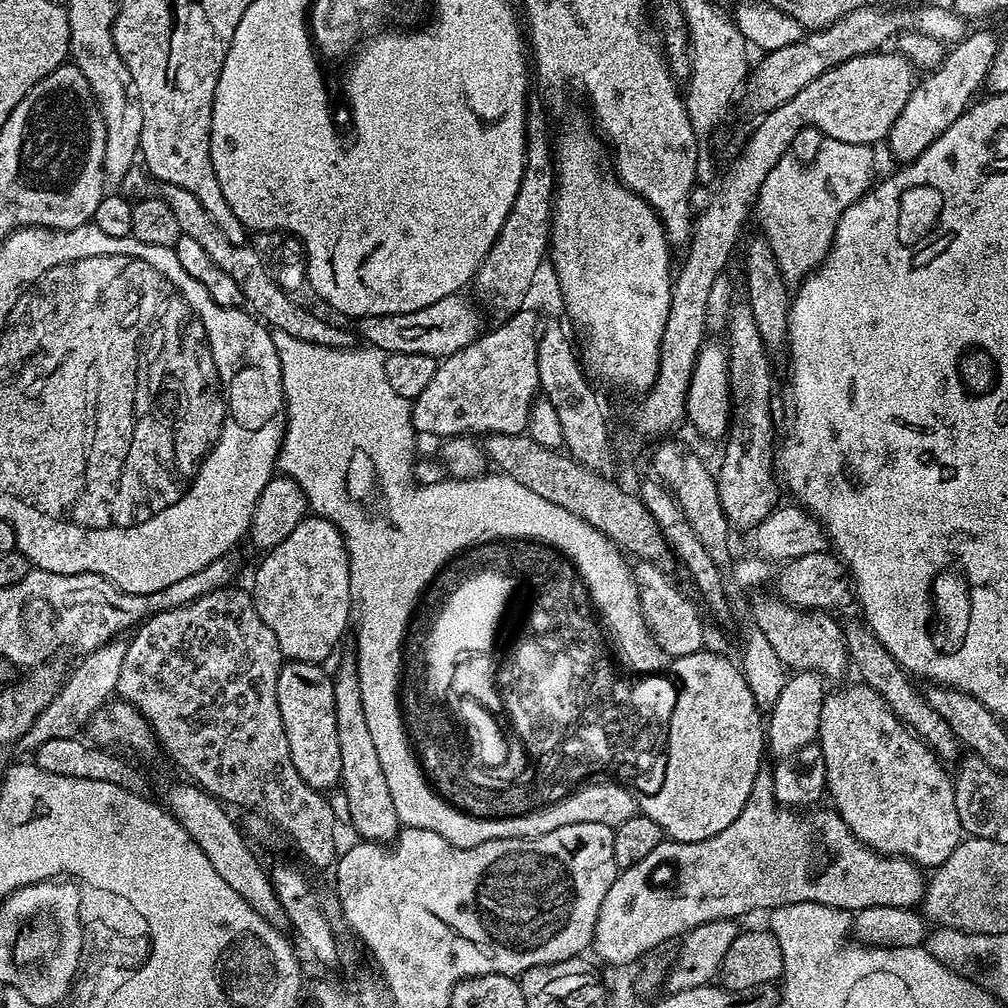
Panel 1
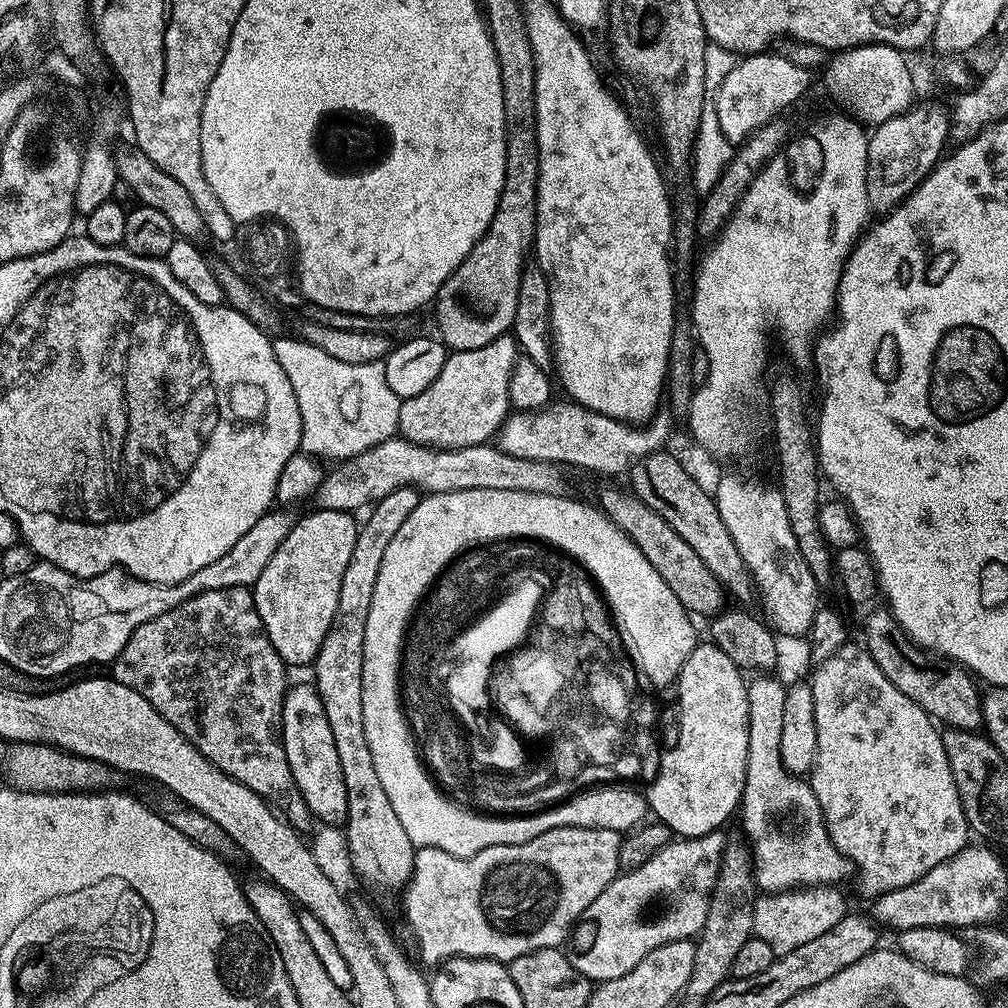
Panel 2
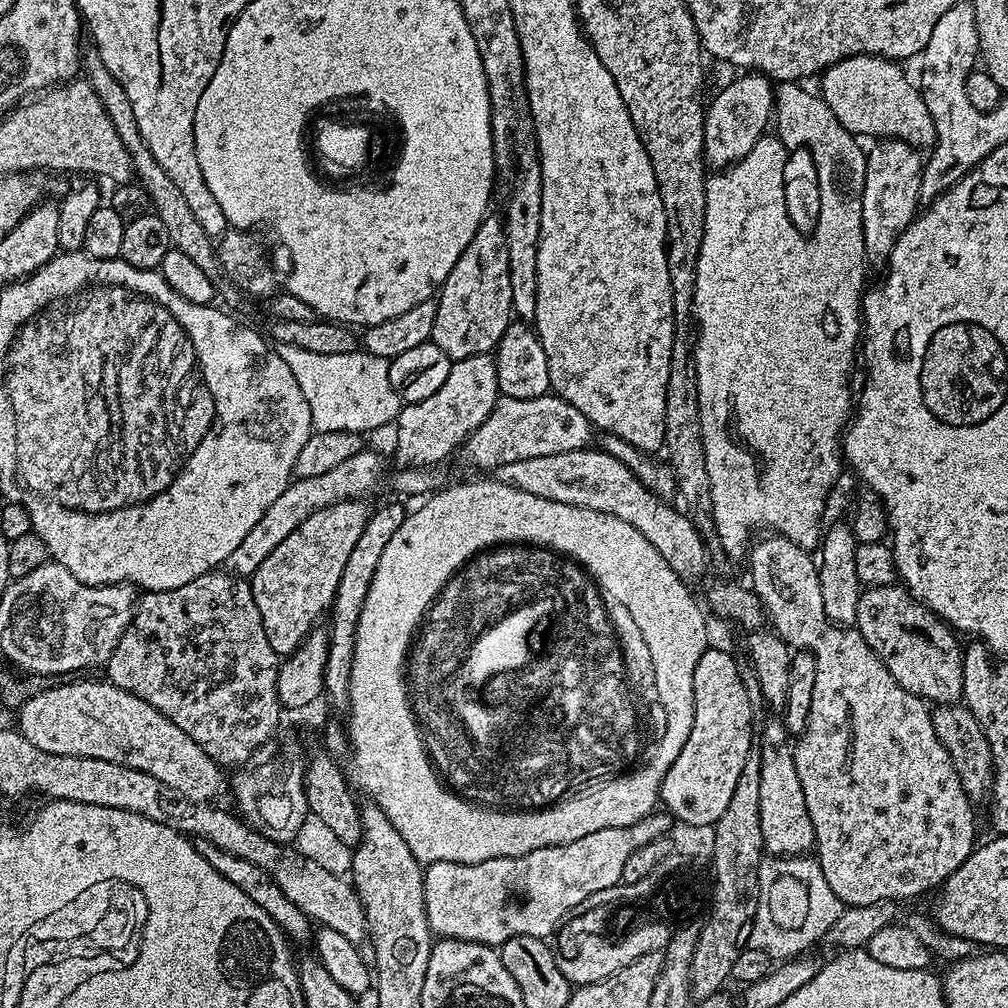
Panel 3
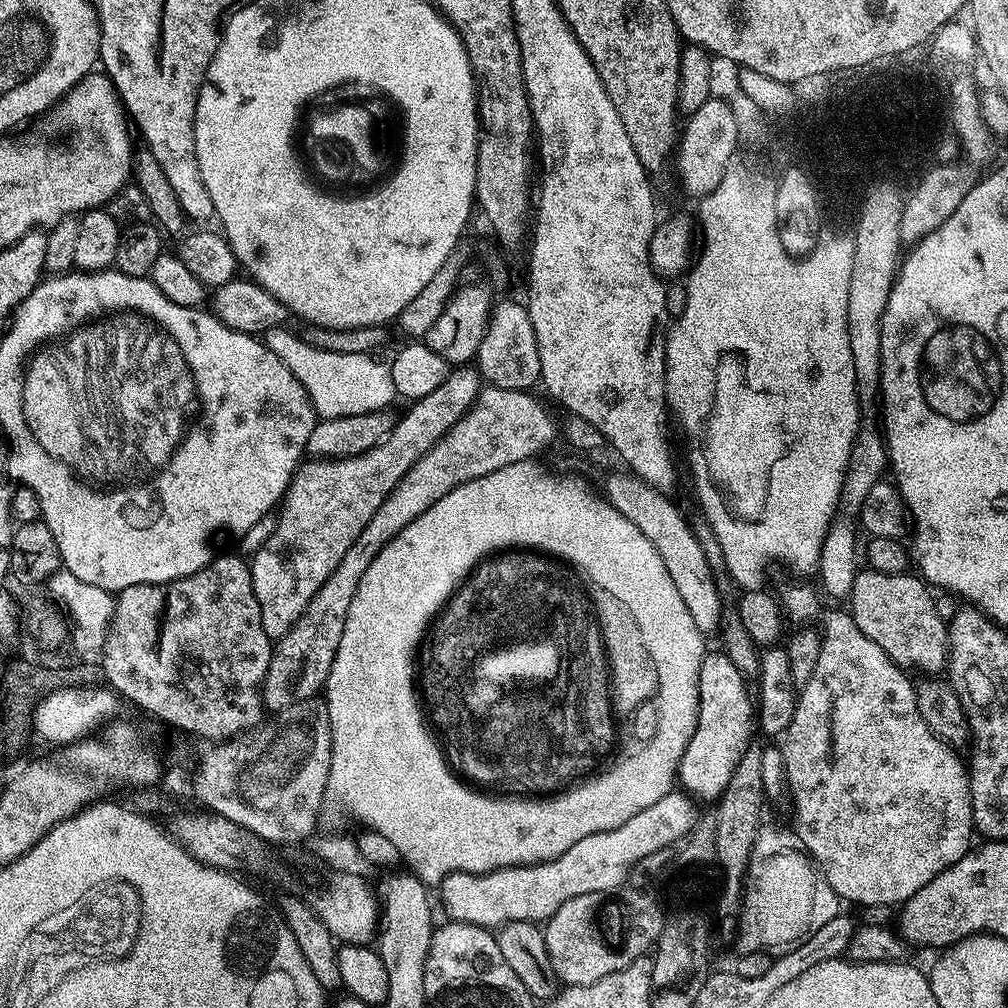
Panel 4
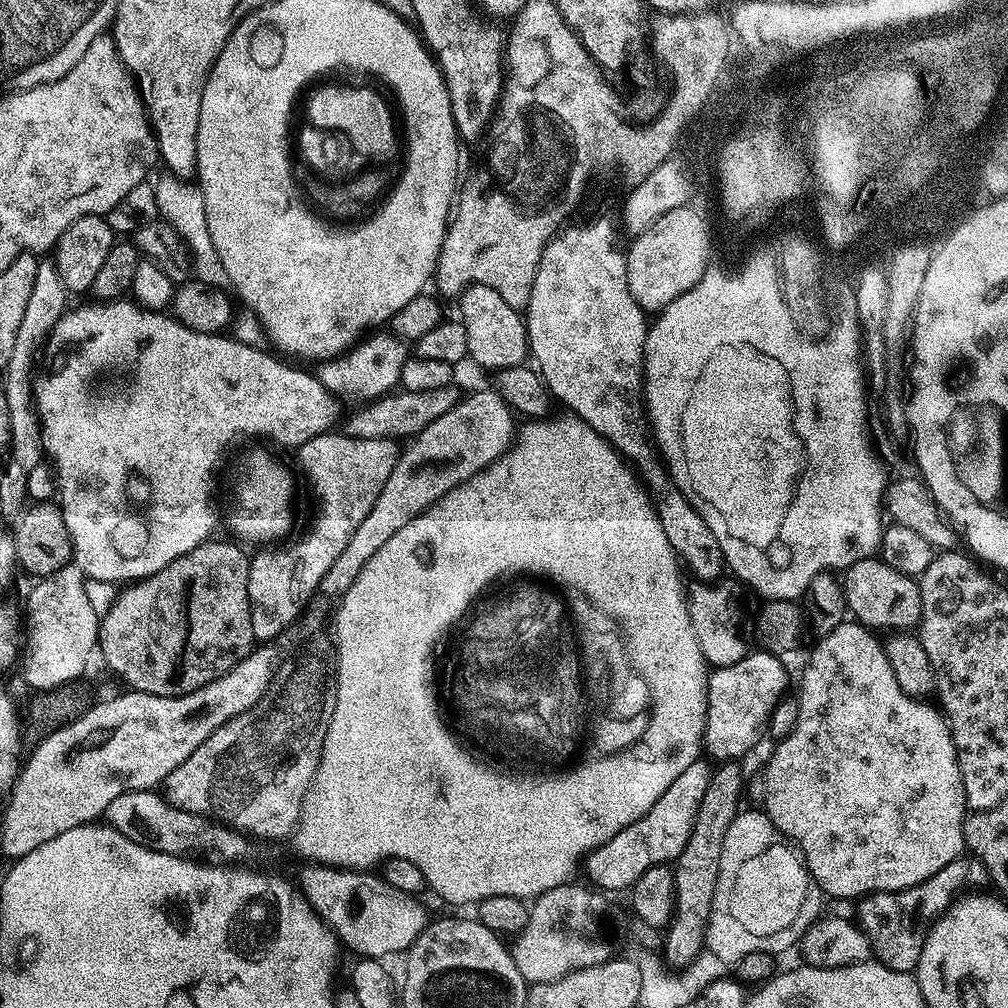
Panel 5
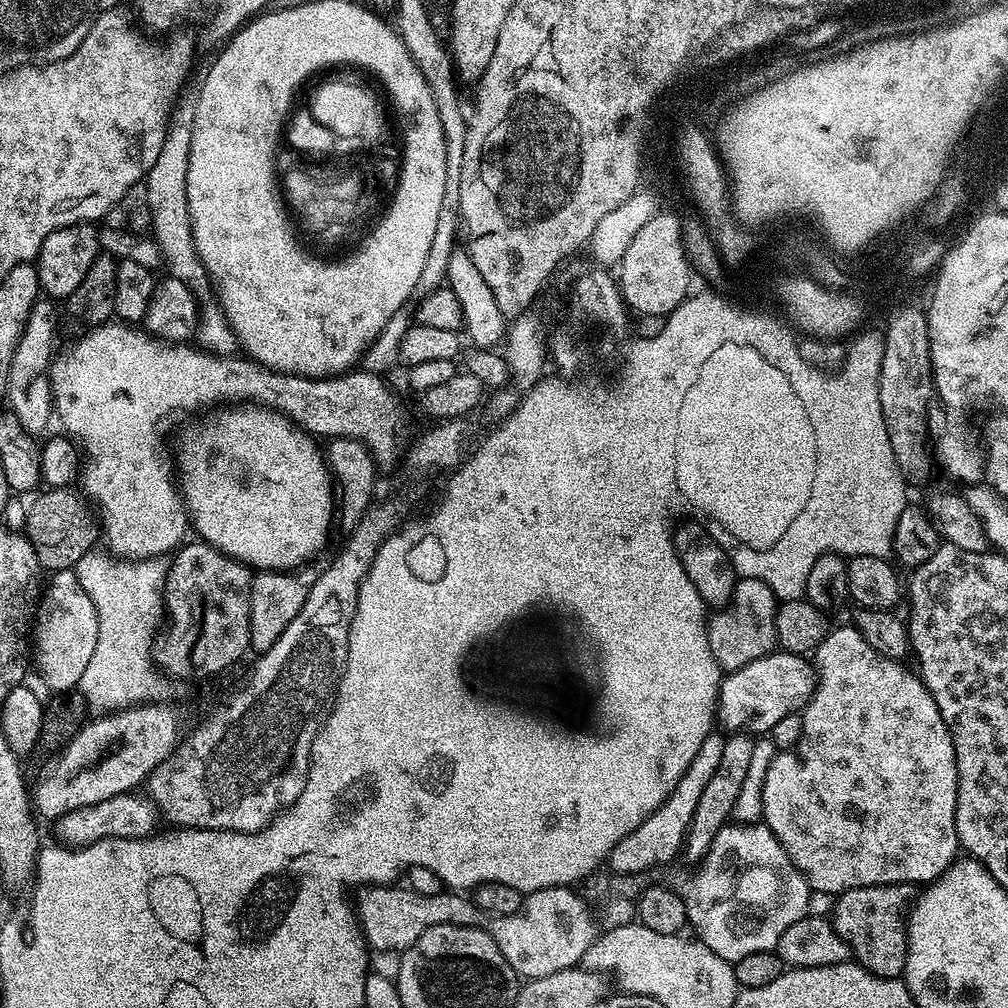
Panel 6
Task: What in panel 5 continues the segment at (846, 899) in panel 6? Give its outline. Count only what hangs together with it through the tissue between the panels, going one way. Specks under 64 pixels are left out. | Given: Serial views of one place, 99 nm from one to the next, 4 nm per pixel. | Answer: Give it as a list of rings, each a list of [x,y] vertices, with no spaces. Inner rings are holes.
[[[961,854],[950,866],[942,866],[926,882],[910,886],[901,892],[873,892],[859,901],[859,927],[867,934],[875,959],[896,972],[915,973],[918,958],[922,958],[922,946],[928,936],[928,929],[941,914],[948,911],[950,902],[955,901],[965,890],[972,890],[975,884],[989,879],[981,860],[968,854]],[[966,888],[966,889],[963,889]],[[912,908],[912,916],[908,913]]]

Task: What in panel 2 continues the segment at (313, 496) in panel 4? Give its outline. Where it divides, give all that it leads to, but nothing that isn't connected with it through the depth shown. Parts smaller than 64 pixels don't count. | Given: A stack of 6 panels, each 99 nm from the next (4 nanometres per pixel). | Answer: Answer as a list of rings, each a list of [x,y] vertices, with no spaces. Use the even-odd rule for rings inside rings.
[[[505,334],[478,350],[449,351],[442,374],[414,398],[400,402],[399,435],[427,448],[461,448],[489,443],[510,415],[512,375],[516,373],[516,337]],[[315,510],[293,523],[290,534],[274,550],[274,558],[251,589],[262,626],[282,662],[289,669],[311,665],[334,620],[342,576],[350,563],[358,531],[351,512]]]

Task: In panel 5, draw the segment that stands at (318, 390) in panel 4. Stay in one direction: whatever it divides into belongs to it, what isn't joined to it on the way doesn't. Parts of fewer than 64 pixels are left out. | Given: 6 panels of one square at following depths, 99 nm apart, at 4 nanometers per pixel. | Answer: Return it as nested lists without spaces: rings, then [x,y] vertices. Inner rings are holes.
[[[372,334],[361,339],[347,352],[333,356],[331,359],[325,359],[319,365],[321,368],[315,369],[316,379],[327,392],[332,393],[333,397],[339,398],[341,401],[344,399],[367,402],[389,395],[399,385],[402,366],[410,358],[409,345],[391,334],[376,335],[380,334]]]

